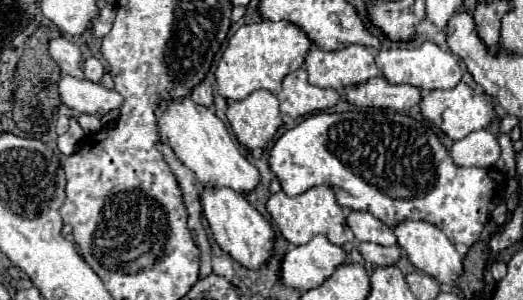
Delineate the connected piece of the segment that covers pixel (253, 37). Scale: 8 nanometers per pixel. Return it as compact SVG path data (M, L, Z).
M262 20L256 24L240 26L236 34L228 40L228 46L214 72L218 94L226 100L244 100L250 92L260 88L278 94L282 78L304 64L304 56L310 48L312 42L308 40L308 36L296 24L286 20Z

